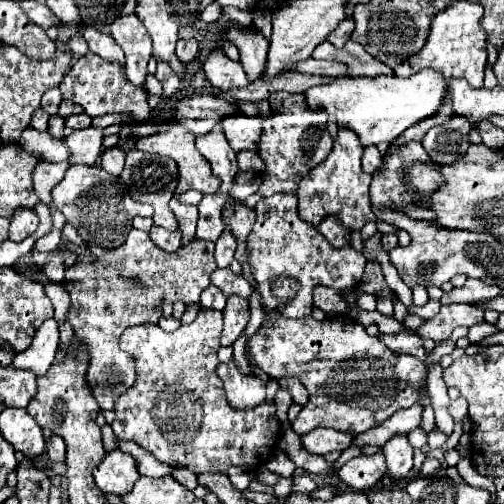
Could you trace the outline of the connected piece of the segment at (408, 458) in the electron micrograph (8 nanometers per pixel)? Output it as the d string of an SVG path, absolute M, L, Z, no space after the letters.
M395 435L391 441L383 445L383 453L387 457L387 475L391 479L407 477L413 467L413 449L407 443L405 435Z

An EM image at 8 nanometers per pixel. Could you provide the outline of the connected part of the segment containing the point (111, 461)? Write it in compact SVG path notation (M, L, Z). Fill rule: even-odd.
M117 449L117 451L107 453L103 463L99 463L99 467L93 471L93 477L95 477L97 487L105 495L115 493L123 497L131 491L131 487L139 479L139 471L133 457Z

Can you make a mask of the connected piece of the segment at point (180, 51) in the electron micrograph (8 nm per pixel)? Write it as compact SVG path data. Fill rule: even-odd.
M195 39L177 41L177 51L175 51L175 53L177 53L177 57L179 57L185 65L189 65L189 63L195 61L197 51L199 51L199 47L197 47L197 41L195 41Z

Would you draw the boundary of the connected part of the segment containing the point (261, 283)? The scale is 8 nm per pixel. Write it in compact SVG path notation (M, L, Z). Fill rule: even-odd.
M275 193L267 199L261 199L255 207L255 213L257 213L255 227L247 239L247 261L257 281L257 289L261 293L261 303L265 311L277 309L287 317L303 317L311 313L311 307L313 307L311 291L315 285L327 285L335 291L357 287L367 263L361 257L361 253L357 253L353 247L335 249L323 235L319 235L315 227L299 219L295 207L297 207L295 195ZM297 283L299 283L299 289L297 289ZM271 293L275 293L281 301L277 301L277 297Z

